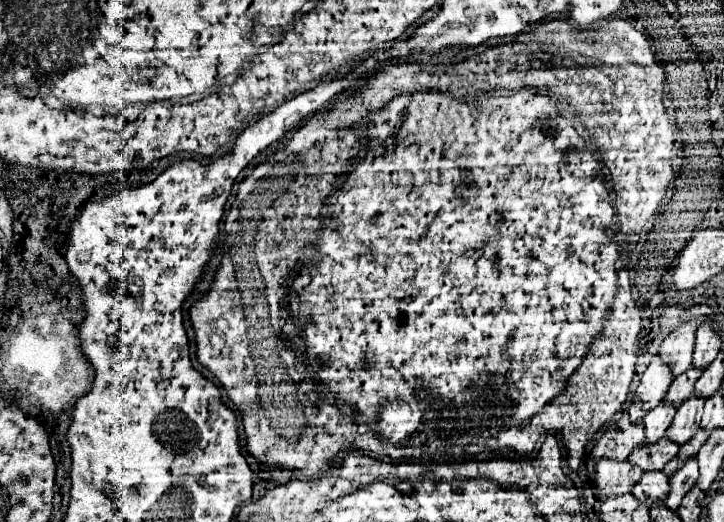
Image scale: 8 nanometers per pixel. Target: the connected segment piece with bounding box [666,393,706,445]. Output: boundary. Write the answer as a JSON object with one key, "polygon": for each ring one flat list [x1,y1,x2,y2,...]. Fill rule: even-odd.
{"polygon":[[692,395,688,397,686,401,680,403,668,431,666,431,666,437,676,441,678,445,686,443,694,433,696,429,700,427,700,417,702,417,702,409,704,409,704,397,700,395]]}

